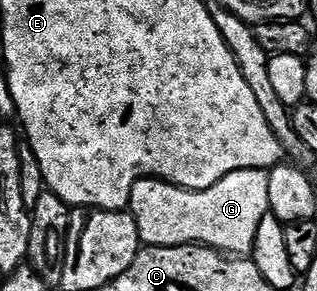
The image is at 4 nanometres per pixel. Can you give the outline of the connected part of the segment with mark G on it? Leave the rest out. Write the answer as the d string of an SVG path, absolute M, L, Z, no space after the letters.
M266 170L229 173L204 191L190 191L163 179L142 179L133 185L129 210L137 221L143 247L176 247L199 243L232 257L250 256L261 217L269 214L269 177Z

